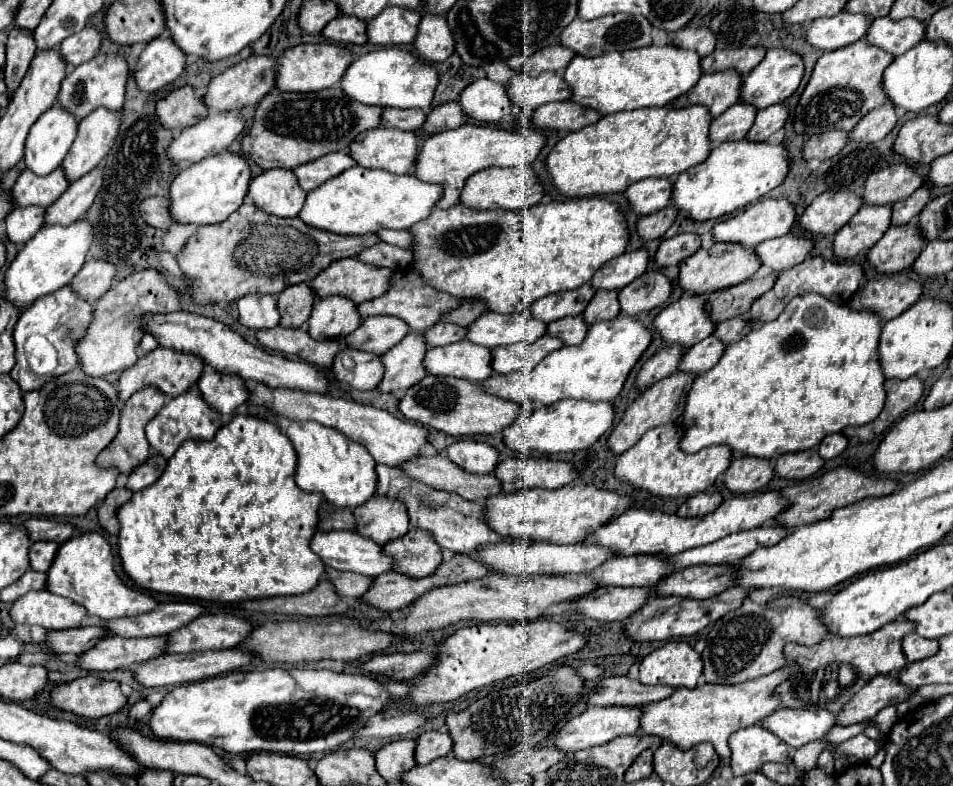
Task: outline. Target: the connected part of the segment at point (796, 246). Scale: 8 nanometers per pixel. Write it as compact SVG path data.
M784 235L776 239L768 239L756 245L756 257L764 267L772 271L784 271L798 263L802 263L812 249L812 241L802 235Z

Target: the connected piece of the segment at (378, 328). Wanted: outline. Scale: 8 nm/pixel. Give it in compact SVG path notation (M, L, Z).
M368 317L362 325L344 337L346 345L358 351L384 355L388 349L398 345L406 337L406 323L394 317Z

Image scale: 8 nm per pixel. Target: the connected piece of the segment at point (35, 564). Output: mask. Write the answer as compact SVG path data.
M50 541L32 543L30 545L30 569L48 571L56 549L58 549L58 543L50 543Z

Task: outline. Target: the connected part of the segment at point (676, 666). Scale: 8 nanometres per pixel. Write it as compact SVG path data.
M668 641L640 661L640 683L694 689L702 675L702 659L686 641Z

